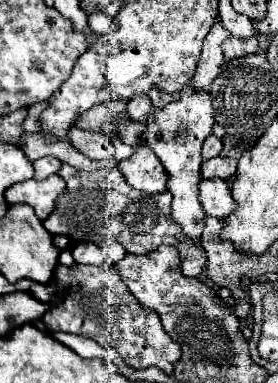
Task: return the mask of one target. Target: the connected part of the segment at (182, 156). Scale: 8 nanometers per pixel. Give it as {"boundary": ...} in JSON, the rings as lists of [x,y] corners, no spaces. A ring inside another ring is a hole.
{"boundary":[[[192,84],[182,88],[180,98],[166,104],[164,108],[154,108],[148,114],[146,130],[140,138],[140,144],[154,150],[168,172],[168,190],[172,198],[172,218],[182,226],[186,236],[198,242],[204,228],[204,212],[198,202],[198,182],[202,166],[202,144],[206,136],[212,134],[214,126],[214,96],[208,90],[196,90]]]}

